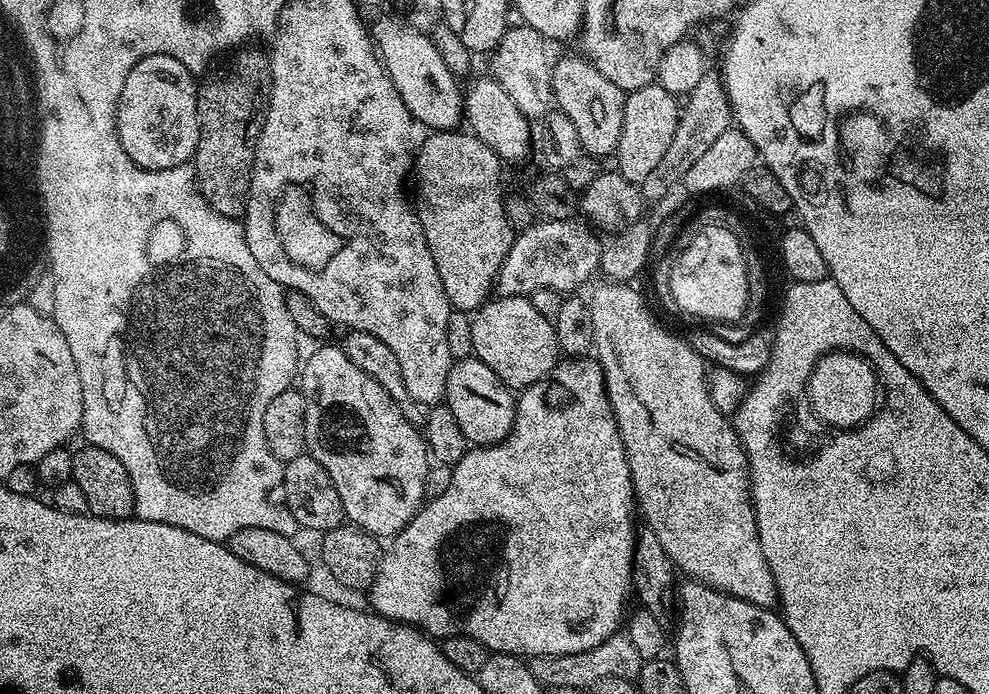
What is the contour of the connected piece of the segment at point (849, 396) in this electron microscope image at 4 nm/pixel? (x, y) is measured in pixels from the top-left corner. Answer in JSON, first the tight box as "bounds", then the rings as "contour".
{"bounds":[798,348,884,424],"contour":[[[824,348],[824,352],[812,360],[812,368],[808,370],[816,370],[814,380],[802,380],[798,388],[808,406],[808,416],[824,416],[828,422],[850,424],[860,420],[866,412],[872,412],[872,384],[876,384],[876,380],[878,384],[884,384],[884,376],[880,376],[876,360],[864,358],[860,354],[860,348]]]}

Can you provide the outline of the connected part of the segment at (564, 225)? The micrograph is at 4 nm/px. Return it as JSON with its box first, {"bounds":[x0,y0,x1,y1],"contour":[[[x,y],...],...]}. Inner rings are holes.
{"bounds":[495,218,602,297],"contour":[[[569,218],[566,220],[541,219],[533,222],[531,226],[523,229],[513,239],[510,246],[510,254],[502,262],[502,266],[496,275],[495,291],[502,296],[527,296],[532,297],[534,290],[549,288],[561,294],[572,294],[575,288],[580,288],[592,275],[597,275],[600,267],[600,250],[602,240],[599,240],[591,227],[583,228],[579,224],[579,219]]]}

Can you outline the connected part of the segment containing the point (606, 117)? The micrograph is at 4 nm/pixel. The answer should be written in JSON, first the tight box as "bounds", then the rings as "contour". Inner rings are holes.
{"bounds":[551,55,625,158],"contour":[[[583,55],[564,56],[551,65],[552,98],[555,107],[574,122],[581,149],[597,158],[611,157],[622,134],[625,89],[614,86],[610,78],[597,70]]]}

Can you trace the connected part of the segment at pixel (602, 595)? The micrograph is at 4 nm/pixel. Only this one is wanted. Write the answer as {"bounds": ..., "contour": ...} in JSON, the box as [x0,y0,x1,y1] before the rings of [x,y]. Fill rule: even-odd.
{"bounds":[370,358,638,658],"contour":[[[568,358],[563,362],[557,363],[556,367],[552,369],[550,375],[544,377],[543,380],[534,382],[529,388],[523,389],[519,393],[516,401],[516,417],[514,418],[514,426],[510,430],[510,434],[498,444],[490,444],[487,446],[476,446],[464,453],[456,464],[451,465],[452,477],[450,478],[450,486],[446,486],[446,490],[442,494],[432,496],[421,507],[420,511],[416,513],[415,518],[408,525],[405,526],[401,532],[396,533],[391,537],[392,544],[383,549],[380,557],[380,565],[378,566],[378,574],[374,578],[370,589],[372,595],[372,604],[370,604],[371,611],[378,616],[384,616],[387,620],[394,620],[398,624],[408,624],[412,628],[419,628],[425,636],[433,638],[445,638],[450,636],[468,636],[477,643],[484,645],[489,653],[505,652],[511,656],[518,656],[521,658],[531,658],[534,656],[561,656],[562,654],[578,654],[590,650],[594,646],[598,646],[602,642],[606,642],[606,638],[617,635],[621,631],[622,625],[626,620],[626,609],[629,607],[628,596],[630,600],[630,593],[633,591],[632,586],[632,555],[636,549],[636,533],[638,531],[637,525],[632,525],[632,512],[637,511],[634,493],[632,490],[632,475],[630,474],[630,466],[628,459],[624,453],[622,446],[622,438],[620,431],[616,425],[616,419],[612,413],[612,407],[608,401],[606,394],[606,386],[604,385],[604,371],[600,369],[599,363],[592,358]]]}

